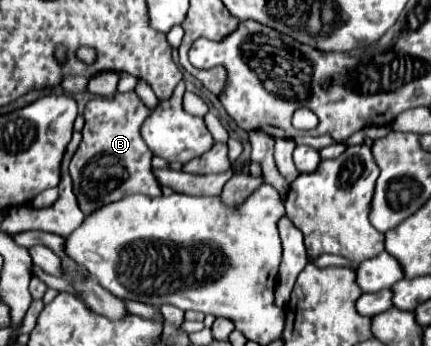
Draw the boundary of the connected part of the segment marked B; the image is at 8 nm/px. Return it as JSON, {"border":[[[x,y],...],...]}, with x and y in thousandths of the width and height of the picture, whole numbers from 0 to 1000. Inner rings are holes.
{"border":[[[313,266],[267,272],[262,283],[216,283],[197,306],[193,405],[160,474],[169,555],[193,618],[211,618],[239,590],[267,584],[295,561],[374,566],[374,538],[350,497],[350,434],[327,399],[327,358],[350,329]]]}

